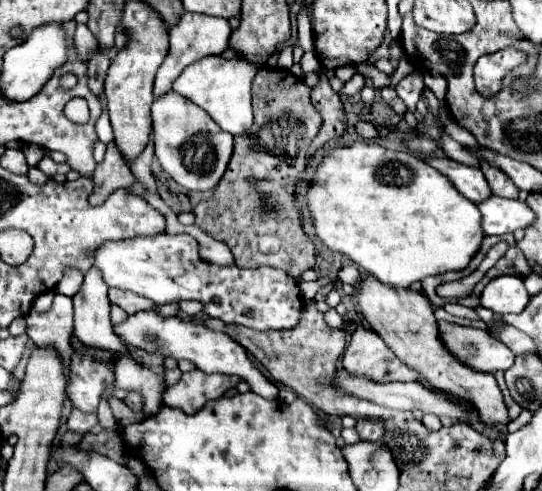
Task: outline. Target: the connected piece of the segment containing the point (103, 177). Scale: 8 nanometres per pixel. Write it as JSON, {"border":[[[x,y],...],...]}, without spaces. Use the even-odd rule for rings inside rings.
{"border":[[[114,143],[108,145],[106,149],[106,157],[102,163],[96,165],[96,175],[94,179],[94,195],[90,197],[90,203],[100,203],[106,199],[106,193],[112,193],[120,187],[128,187],[132,185],[136,179],[130,171],[128,161],[122,157],[122,153],[118,151],[118,147]]]}

